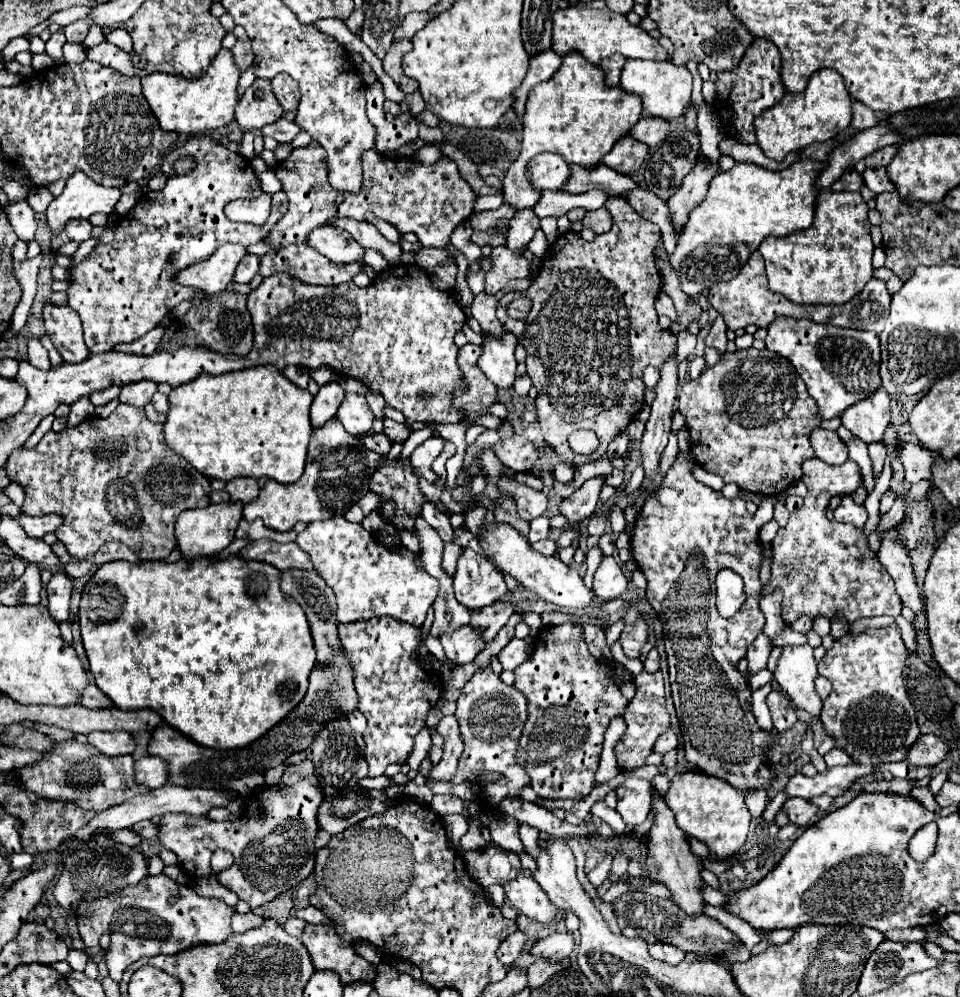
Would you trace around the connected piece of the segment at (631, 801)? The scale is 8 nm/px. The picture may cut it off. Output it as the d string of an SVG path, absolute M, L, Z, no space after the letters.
M628 779L618 789L618 805L616 811L622 815L628 827L640 825L646 821L652 803L652 783L644 779Z

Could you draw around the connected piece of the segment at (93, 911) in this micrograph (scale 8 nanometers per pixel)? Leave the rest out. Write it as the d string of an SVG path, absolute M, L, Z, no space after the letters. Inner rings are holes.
M164 873L148 875L138 885L130 885L128 905L122 903L122 899L118 899L116 905L112 905L112 909L104 913L104 899L96 899L90 903L80 903L80 907L76 909L78 929L86 947L98 947L104 929L108 931L112 943L104 953L104 959L114 981L120 981L124 969L142 955L172 955L176 951L194 947L196 943L222 943L222 939L232 935L232 907L228 907L220 899L200 897L190 887L178 885ZM172 895L178 895L176 903L168 901Z

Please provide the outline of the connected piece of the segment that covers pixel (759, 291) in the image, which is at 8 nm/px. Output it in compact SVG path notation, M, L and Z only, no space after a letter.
M754 251L748 259L748 263L744 265L744 269L730 281L726 283L716 283L710 289L710 305L724 315L726 325L736 331L742 329L750 323L758 325L758 327L766 327L768 325L768 277L766 277L766 269L764 269L764 261L762 255L758 251Z

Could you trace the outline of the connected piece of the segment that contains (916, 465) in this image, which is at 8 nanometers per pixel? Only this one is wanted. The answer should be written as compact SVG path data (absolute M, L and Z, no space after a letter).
M902 443L898 449L898 457L904 465L904 481L916 483L920 479L932 479L932 453L920 445Z

